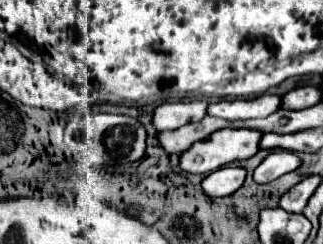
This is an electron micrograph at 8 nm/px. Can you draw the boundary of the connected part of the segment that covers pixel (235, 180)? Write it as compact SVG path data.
M227 166L227 168L219 168L219 170L211 172L201 182L201 188L211 198L215 198L215 196L229 196L237 188L243 186L243 180L245 180L245 170L243 168Z

